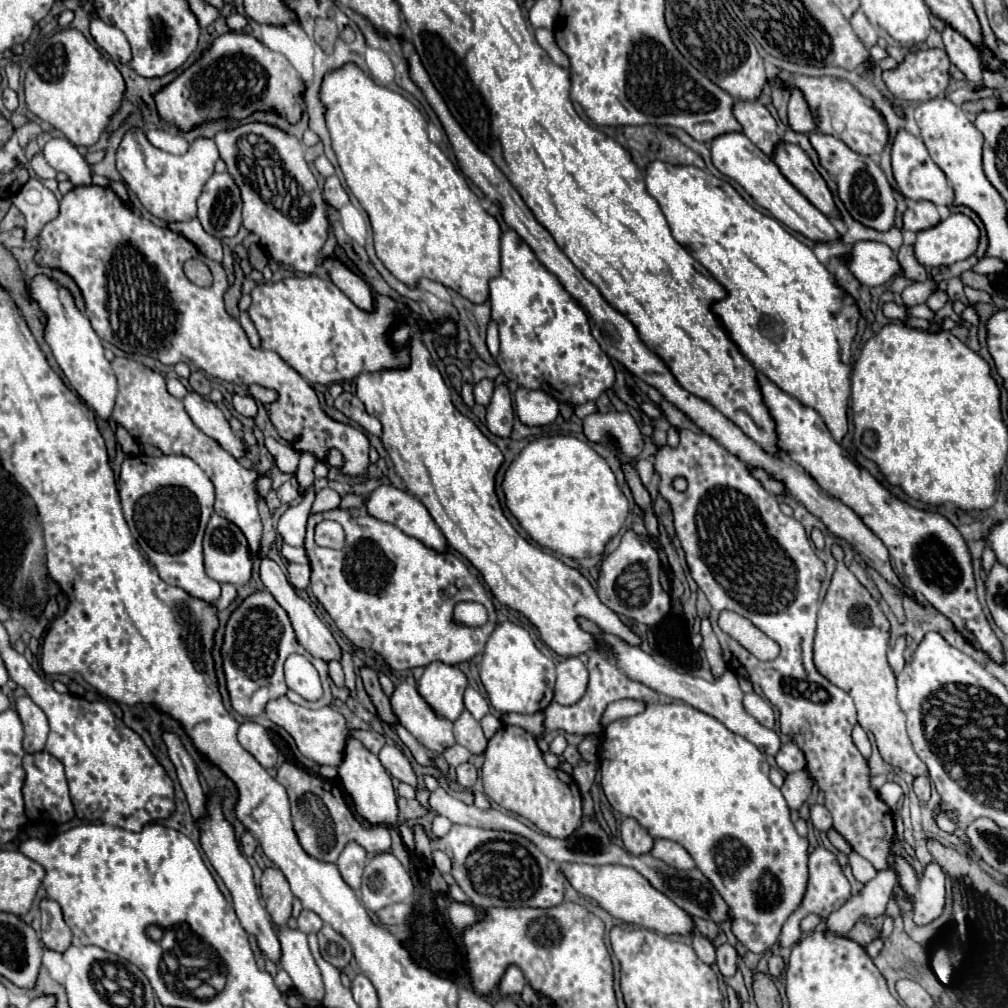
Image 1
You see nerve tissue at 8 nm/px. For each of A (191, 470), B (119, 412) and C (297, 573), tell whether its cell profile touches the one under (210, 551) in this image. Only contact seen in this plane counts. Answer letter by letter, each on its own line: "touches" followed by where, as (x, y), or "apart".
A: touches (202, 554)
B: touches (237, 527)
C: apart

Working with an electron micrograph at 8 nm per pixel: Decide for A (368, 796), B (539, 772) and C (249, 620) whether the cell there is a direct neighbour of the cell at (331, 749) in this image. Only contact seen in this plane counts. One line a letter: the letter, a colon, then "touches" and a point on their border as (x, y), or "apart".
A: touches (363, 747)
B: apart
C: touches (270, 702)

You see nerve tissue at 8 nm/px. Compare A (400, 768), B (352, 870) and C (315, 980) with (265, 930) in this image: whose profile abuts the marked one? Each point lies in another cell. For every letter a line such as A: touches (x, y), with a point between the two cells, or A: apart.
A: apart
B: apart
C: touches (280, 946)

